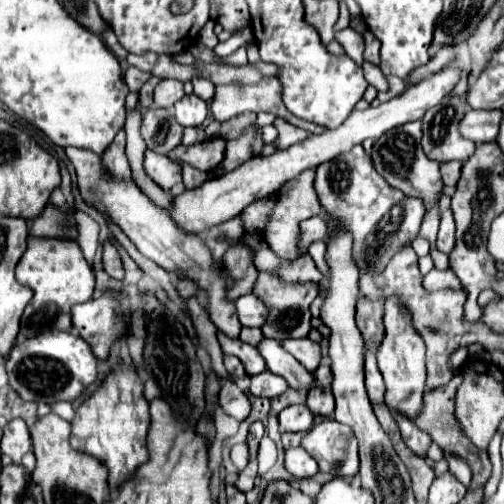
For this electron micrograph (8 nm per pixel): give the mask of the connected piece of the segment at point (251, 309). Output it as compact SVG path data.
M245 294L241 296L237 302L237 314L243 326L263 326L263 322L267 320L267 306L263 300L255 298L255 294Z

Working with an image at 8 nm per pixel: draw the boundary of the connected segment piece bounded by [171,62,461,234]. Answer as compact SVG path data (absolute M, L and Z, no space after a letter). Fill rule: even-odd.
M451 62L447 68L443 68L441 72L433 74L429 80L423 80L419 84L409 86L401 96L379 104L377 108L369 106L367 110L359 112L353 110L351 116L335 130L325 130L323 134L311 134L309 138L305 138L303 142L297 142L295 146L289 146L287 150L277 150L269 156L251 156L245 164L241 164L239 168L219 176L219 178L211 178L207 180L203 186L193 188L193 190L185 190L183 194L179 194L173 200L173 208L171 208L171 216L173 220L185 228L187 232L197 232L203 234L207 228L225 222L229 218L235 218L237 214L243 212L243 208L247 208L251 202L259 200L259 198L267 198L271 194L275 194L283 182L289 182L291 178L295 178L295 174L301 174L307 168L317 168L321 162L329 162L331 158L337 158L339 154L345 154L347 150L351 150L353 146L361 144L367 138L381 138L387 130L401 126L405 122L411 120L421 120L423 114L439 104L457 84L459 80L459 64Z

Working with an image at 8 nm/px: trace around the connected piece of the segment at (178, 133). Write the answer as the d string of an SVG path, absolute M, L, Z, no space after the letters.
M151 108L143 114L141 134L149 150L167 154L181 142L183 126L179 126L179 122L175 120L173 108Z

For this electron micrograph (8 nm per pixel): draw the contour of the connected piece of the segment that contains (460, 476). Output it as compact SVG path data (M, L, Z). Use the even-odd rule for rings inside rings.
M445 454L445 458L449 460L449 470L451 470L451 473L463 486L469 486L469 482L471 482L471 470L469 470L469 466L461 458L455 458L451 454Z

